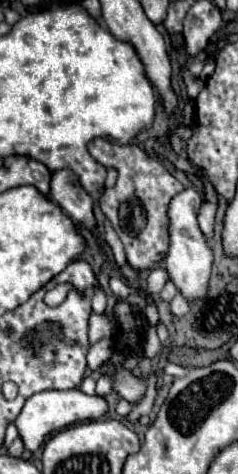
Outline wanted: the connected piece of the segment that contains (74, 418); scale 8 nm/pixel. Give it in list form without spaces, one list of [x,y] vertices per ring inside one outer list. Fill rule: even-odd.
[[[68,389],[68,391],[42,391],[42,393],[34,393],[22,407],[20,415],[16,417],[16,427],[20,437],[24,439],[26,449],[36,451],[44,439],[54,433],[60,431],[68,425],[80,423],[80,421],[92,421],[92,419],[100,419],[102,415],[106,415],[108,411],[108,401],[106,397],[100,395],[86,395],[80,389]]]

